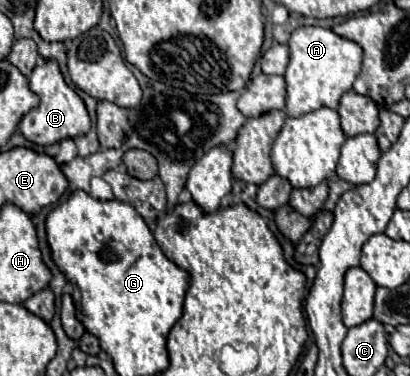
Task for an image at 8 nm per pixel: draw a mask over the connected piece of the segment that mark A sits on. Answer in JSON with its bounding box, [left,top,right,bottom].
[285,27,363,117]

